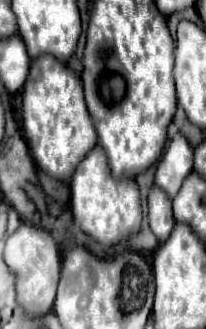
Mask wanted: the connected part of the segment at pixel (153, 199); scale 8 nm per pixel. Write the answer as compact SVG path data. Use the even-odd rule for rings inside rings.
M152 187L148 195L148 219L150 219L150 229L156 235L158 243L164 243L172 229L174 229L174 215L170 211L170 197L164 191L158 191L158 187Z

